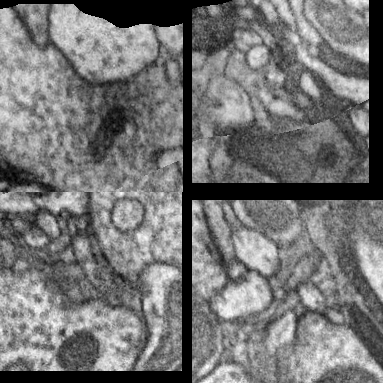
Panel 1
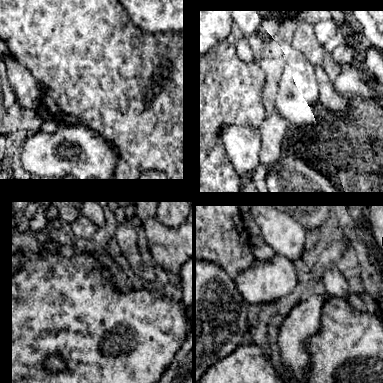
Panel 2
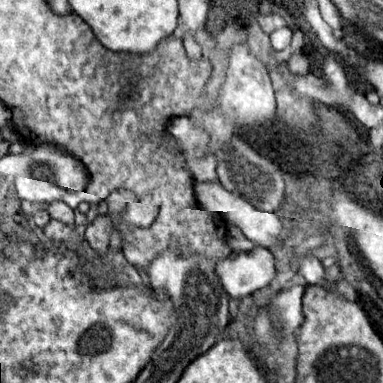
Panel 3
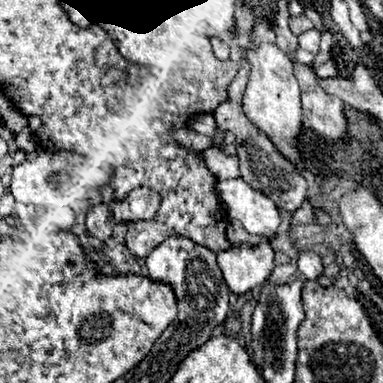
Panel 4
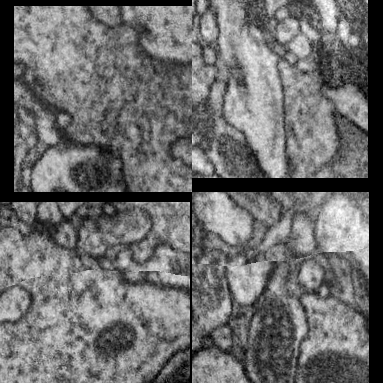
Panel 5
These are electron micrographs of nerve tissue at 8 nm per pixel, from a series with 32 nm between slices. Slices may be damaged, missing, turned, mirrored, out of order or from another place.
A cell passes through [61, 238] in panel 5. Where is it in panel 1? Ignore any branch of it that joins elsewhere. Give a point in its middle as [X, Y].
[35, 236]

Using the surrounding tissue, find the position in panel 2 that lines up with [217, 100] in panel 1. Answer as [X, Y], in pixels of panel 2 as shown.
[291, 92]

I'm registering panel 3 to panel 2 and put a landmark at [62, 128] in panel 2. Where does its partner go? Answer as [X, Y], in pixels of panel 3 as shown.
[30, 149]

